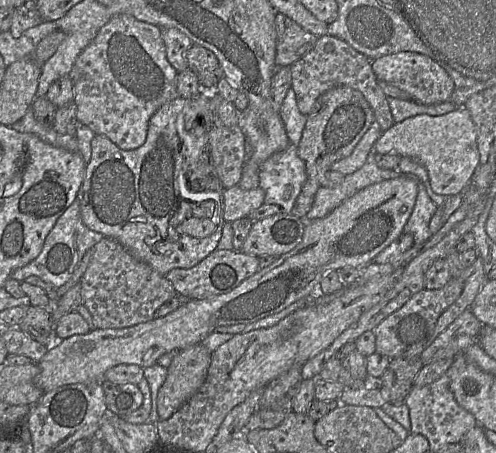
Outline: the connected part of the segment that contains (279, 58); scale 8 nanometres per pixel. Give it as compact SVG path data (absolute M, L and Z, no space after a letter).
M277 13L276 66L291 66L306 55L316 44L318 36L305 31L289 17Z

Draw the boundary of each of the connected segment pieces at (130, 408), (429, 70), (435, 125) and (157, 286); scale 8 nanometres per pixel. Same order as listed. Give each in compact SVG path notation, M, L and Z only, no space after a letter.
M101 381L107 409L118 416L126 416L142 406L143 394L135 384L115 384Z
M397 52L374 59L371 68L378 81L387 82L403 90L420 104L431 105L450 100L454 82L446 70L428 55L416 52Z
M464 107L439 116L418 114L394 122L381 133L373 150L376 154L396 153L411 158L427 170L432 191L443 196L459 194L479 163L476 127Z
M107 237L93 247L91 261L80 284L83 304L90 312L96 329L127 328L151 321L155 318L155 312L177 295L165 276Z

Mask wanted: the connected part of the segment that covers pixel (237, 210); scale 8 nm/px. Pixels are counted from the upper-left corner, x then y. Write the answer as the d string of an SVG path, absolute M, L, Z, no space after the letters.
M238 185L223 191L223 219L232 223L247 217L252 211L264 204L265 192L256 187L250 190L241 189Z

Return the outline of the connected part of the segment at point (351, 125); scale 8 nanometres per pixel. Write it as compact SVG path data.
M347 86L334 87L315 101L297 145L297 154L305 164L307 174L300 194L291 210L291 214L304 219L310 210L321 179L331 165L350 155L357 143L375 122L375 115L363 94Z

